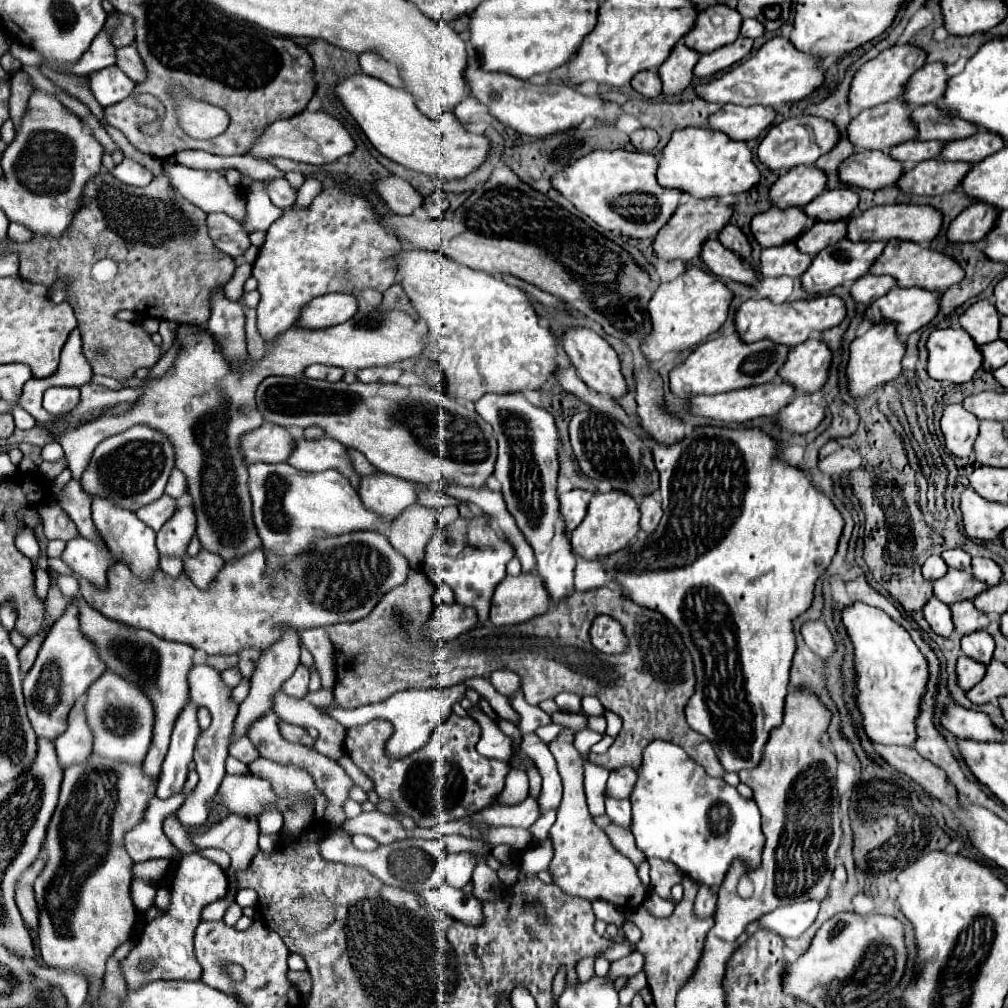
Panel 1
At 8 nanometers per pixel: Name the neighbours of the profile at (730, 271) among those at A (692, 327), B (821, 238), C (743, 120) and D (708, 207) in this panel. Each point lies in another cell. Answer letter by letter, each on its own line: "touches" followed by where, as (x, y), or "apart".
A: touches (715, 275)
B: apart
C: apart
D: touches (701, 245)

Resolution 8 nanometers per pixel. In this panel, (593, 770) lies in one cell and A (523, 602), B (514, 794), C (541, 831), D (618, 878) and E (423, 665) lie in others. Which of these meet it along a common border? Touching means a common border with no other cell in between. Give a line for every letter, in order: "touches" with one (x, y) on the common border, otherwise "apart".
A: apart
B: apart
C: apart
D: touches (583, 786)
E: touches (597, 763)

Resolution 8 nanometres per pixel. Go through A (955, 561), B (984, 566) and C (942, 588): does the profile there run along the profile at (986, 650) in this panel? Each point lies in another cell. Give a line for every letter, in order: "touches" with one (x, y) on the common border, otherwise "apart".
A: apart
B: apart
C: apart

